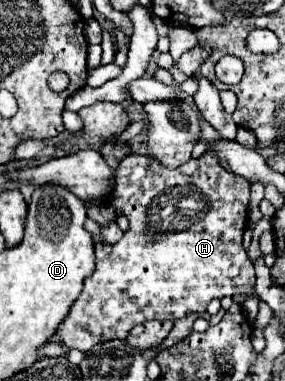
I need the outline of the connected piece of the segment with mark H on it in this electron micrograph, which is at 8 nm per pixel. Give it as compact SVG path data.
M205 153L201 159L191 159L177 169L167 169L149 155L127 155L117 167L111 205L127 215L131 227L121 241L105 243L100 236L101 227L92 219L86 219L85 228L92 235L97 255L97 269L85 279L83 291L73 303L69 319L57 329L55 339L63 341L67 349L87 353L97 343L113 339L125 341L129 331L139 323L151 319L177 321L189 313L203 315L211 299L235 295L249 297L255 293L255 269L241 243L247 225L249 183L223 169L213 155Z

